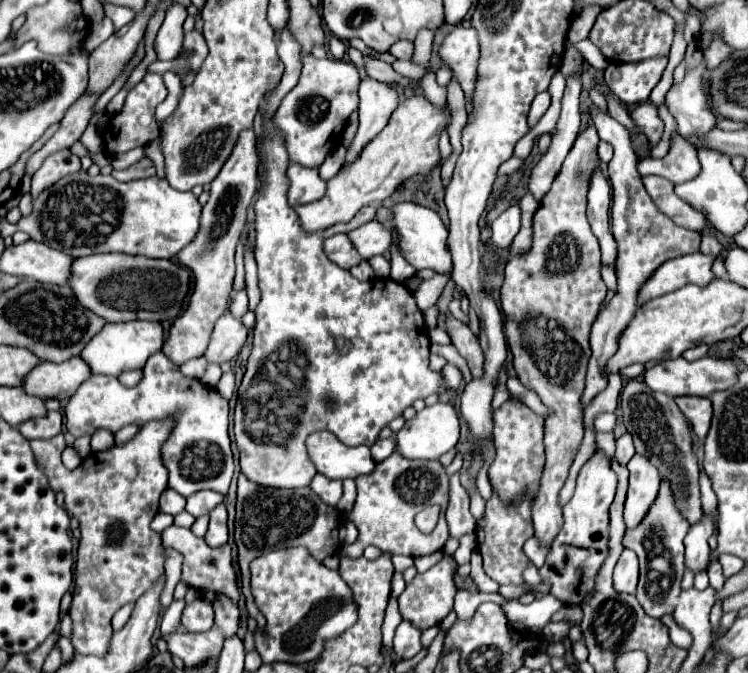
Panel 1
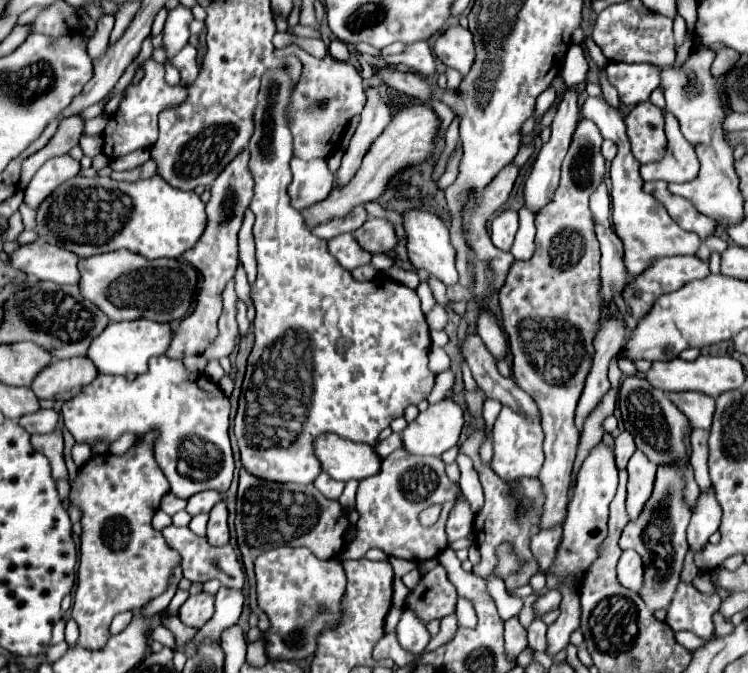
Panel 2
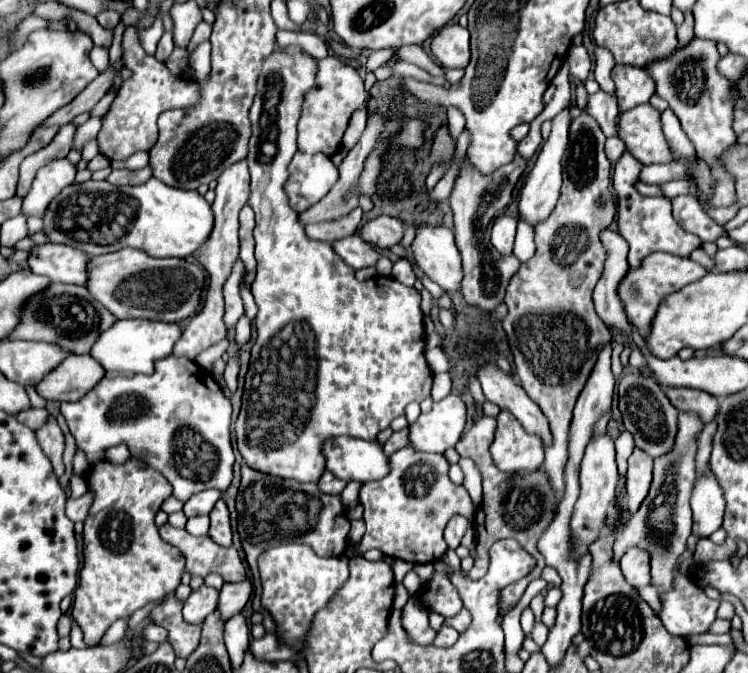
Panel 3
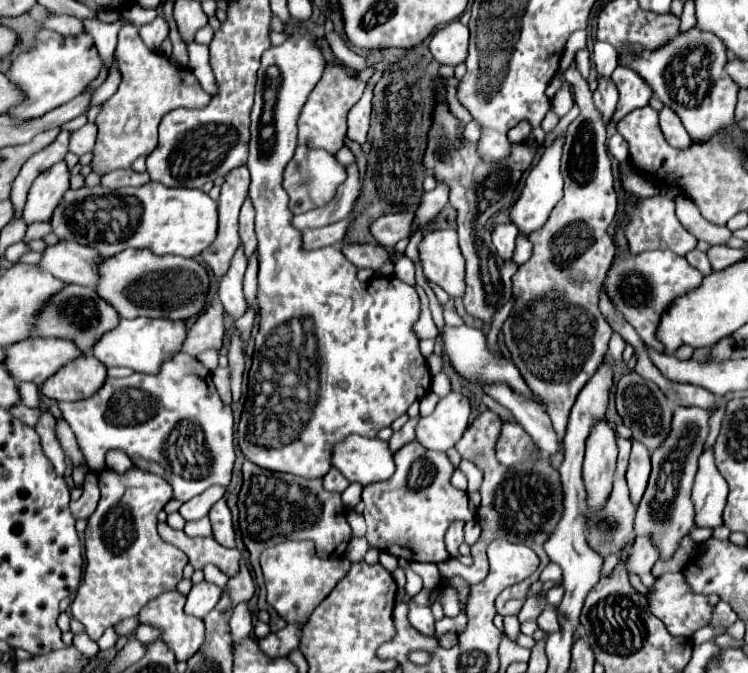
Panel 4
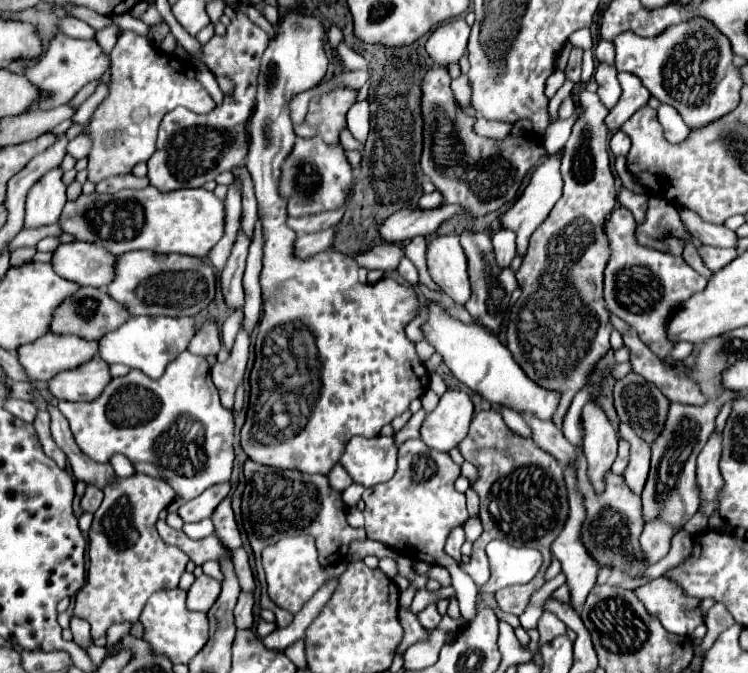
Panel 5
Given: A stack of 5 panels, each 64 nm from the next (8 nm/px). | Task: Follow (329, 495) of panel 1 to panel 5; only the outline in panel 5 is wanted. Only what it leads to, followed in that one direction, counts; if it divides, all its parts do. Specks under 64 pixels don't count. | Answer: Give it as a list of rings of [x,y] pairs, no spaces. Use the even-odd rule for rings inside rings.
[[[336,464],[336,466],[330,470],[328,480],[330,480],[332,488],[336,488],[338,492],[344,492],[344,490],[352,484],[352,478],[346,474],[346,470],[344,470],[340,464]]]

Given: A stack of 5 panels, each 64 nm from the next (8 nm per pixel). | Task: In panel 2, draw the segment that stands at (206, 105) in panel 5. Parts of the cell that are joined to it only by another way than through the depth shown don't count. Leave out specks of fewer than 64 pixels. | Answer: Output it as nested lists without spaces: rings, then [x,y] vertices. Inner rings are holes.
[[[146,60],[144,72],[146,74],[140,80],[140,84],[126,88],[126,98],[122,100],[118,112],[110,116],[106,130],[102,132],[104,154],[108,158],[118,158],[122,154],[128,154],[128,152],[134,152],[134,150],[140,150],[140,148],[152,148],[152,144],[156,142],[156,136],[158,136],[158,114],[166,106],[172,106],[172,104],[178,106],[186,98],[184,86],[172,88],[164,82],[164,66],[162,64],[158,64],[154,60]]]

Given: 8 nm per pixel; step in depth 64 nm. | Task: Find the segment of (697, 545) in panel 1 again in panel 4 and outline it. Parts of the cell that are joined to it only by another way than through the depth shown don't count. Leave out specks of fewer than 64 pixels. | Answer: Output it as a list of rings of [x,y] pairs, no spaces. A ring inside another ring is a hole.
[[[712,450],[700,456],[700,468],[692,488],[692,502],[696,510],[696,528],[718,528],[722,526],[722,512],[728,496],[726,480],[716,470]]]

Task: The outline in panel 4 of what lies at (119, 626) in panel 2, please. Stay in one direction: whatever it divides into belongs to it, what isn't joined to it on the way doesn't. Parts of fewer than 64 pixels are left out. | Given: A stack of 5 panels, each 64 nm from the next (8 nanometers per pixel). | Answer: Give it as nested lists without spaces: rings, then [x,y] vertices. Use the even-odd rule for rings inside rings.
[[[108,628],[104,634],[102,634],[102,638],[98,640],[98,646],[100,646],[100,650],[110,650],[116,642],[118,642],[118,632],[114,630],[114,628]]]

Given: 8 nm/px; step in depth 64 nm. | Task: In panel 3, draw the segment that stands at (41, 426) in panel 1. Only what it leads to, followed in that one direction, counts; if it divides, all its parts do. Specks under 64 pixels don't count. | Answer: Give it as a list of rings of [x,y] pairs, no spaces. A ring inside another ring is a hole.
[[[30,408],[30,410],[24,410],[16,416],[16,420],[20,420],[20,424],[32,428],[32,430],[38,430],[40,426],[44,426],[50,418],[50,412],[46,408]]]

